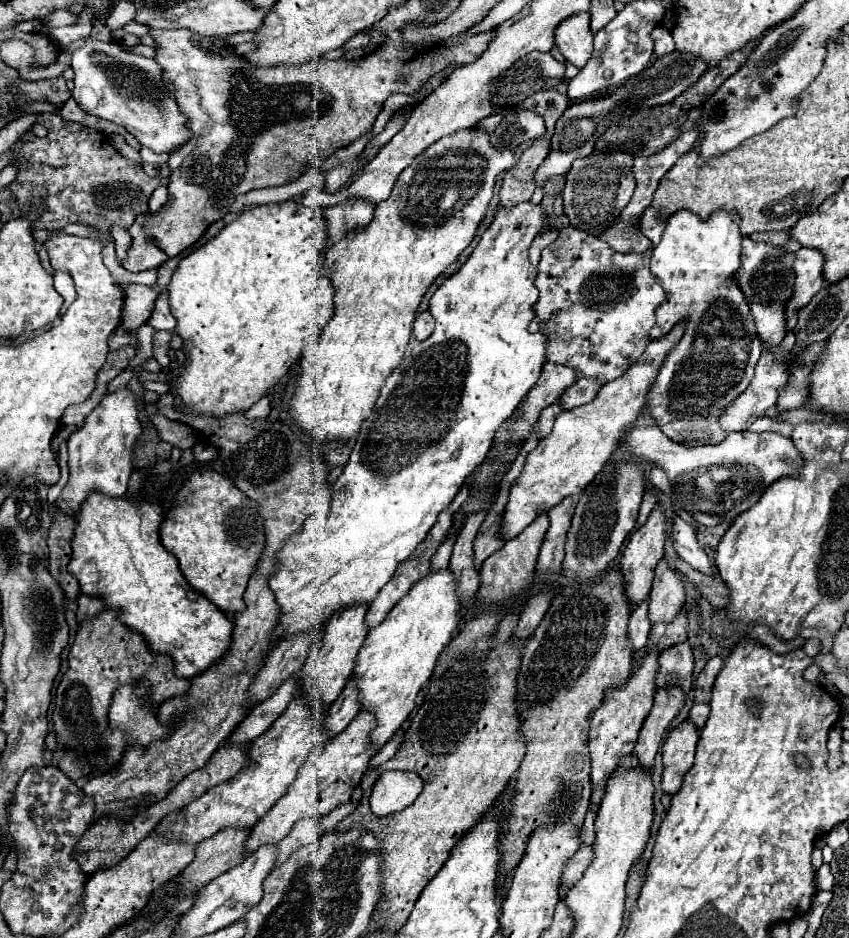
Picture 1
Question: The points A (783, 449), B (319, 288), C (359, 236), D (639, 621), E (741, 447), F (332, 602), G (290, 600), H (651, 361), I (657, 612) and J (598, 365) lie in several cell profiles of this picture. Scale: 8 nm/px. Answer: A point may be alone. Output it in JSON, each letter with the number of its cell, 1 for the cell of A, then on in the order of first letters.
{"A":1,"B":2,"C":3,"D":4,"E":1,"F":5,"G":5,"H":6,"I":7,"J":8}

